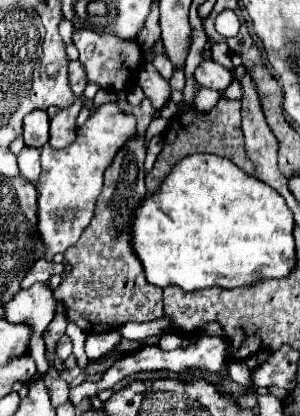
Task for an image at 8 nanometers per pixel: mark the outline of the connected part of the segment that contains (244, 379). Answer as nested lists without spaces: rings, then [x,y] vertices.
[[[231,361],[228,364],[228,373],[229,376],[240,386],[250,387],[255,390],[259,395],[269,394],[269,391],[266,387],[257,387],[253,384],[252,379],[249,378],[251,375],[251,370],[246,365],[246,362],[243,361]]]

